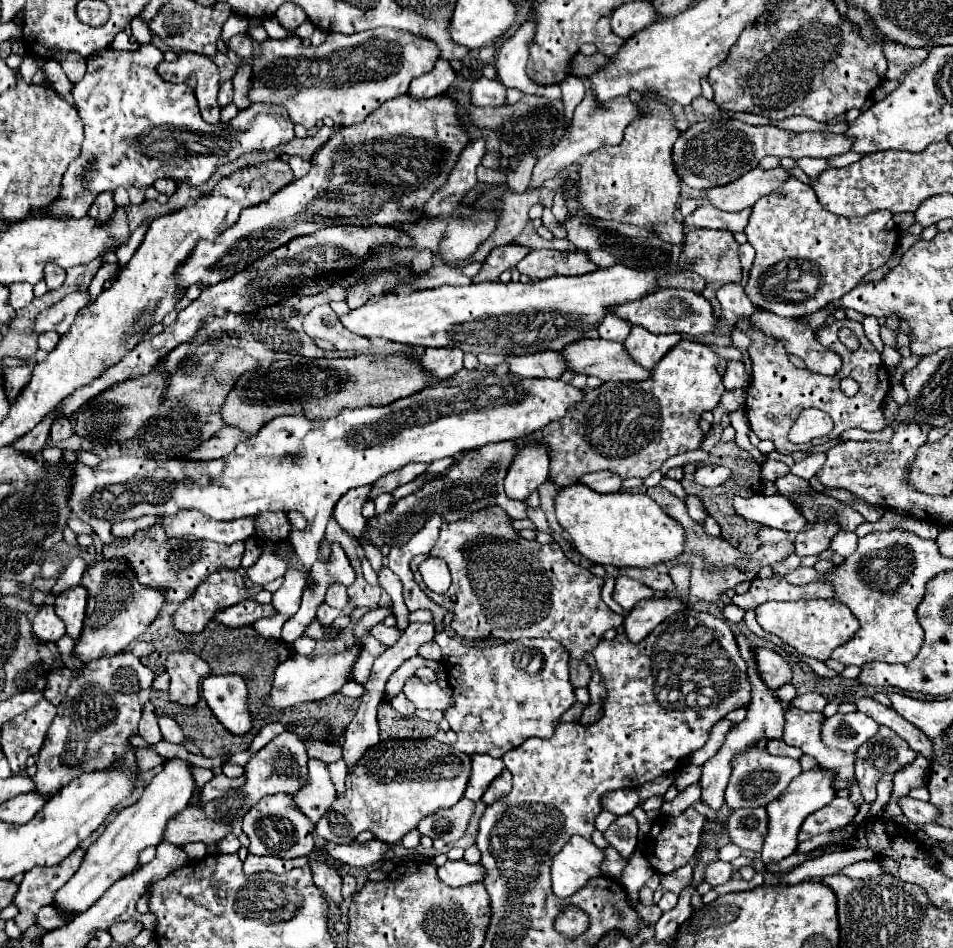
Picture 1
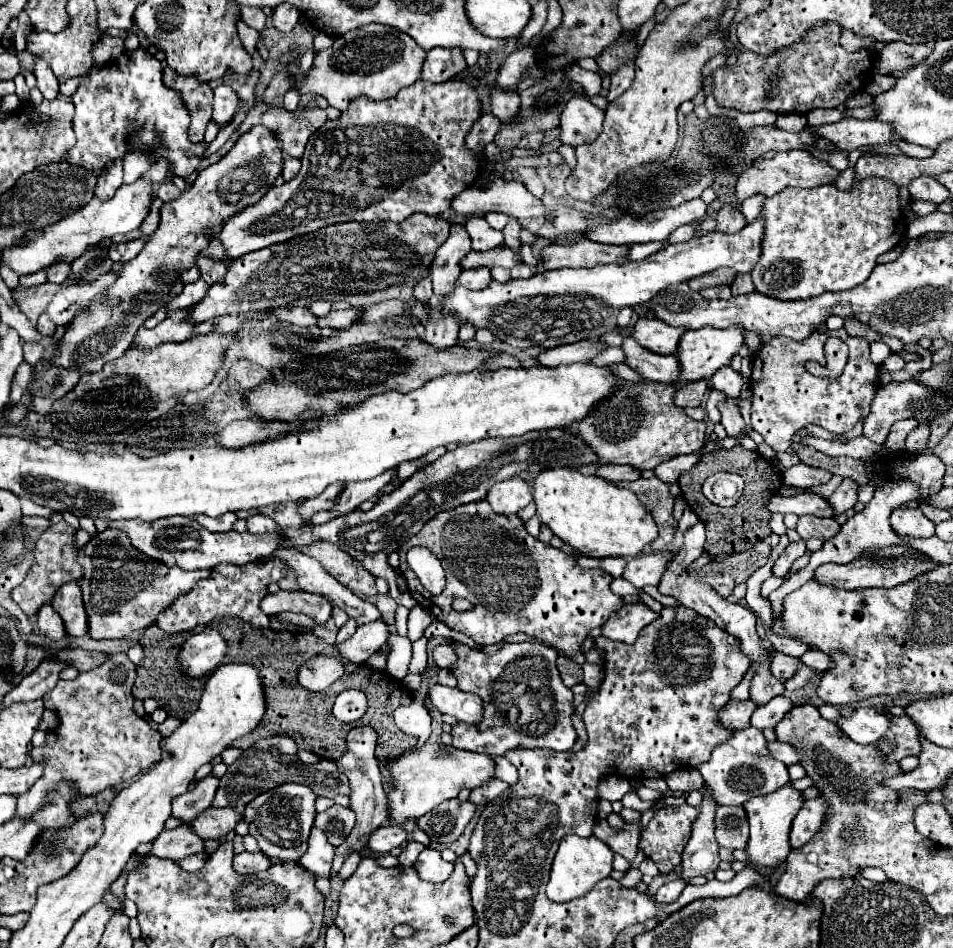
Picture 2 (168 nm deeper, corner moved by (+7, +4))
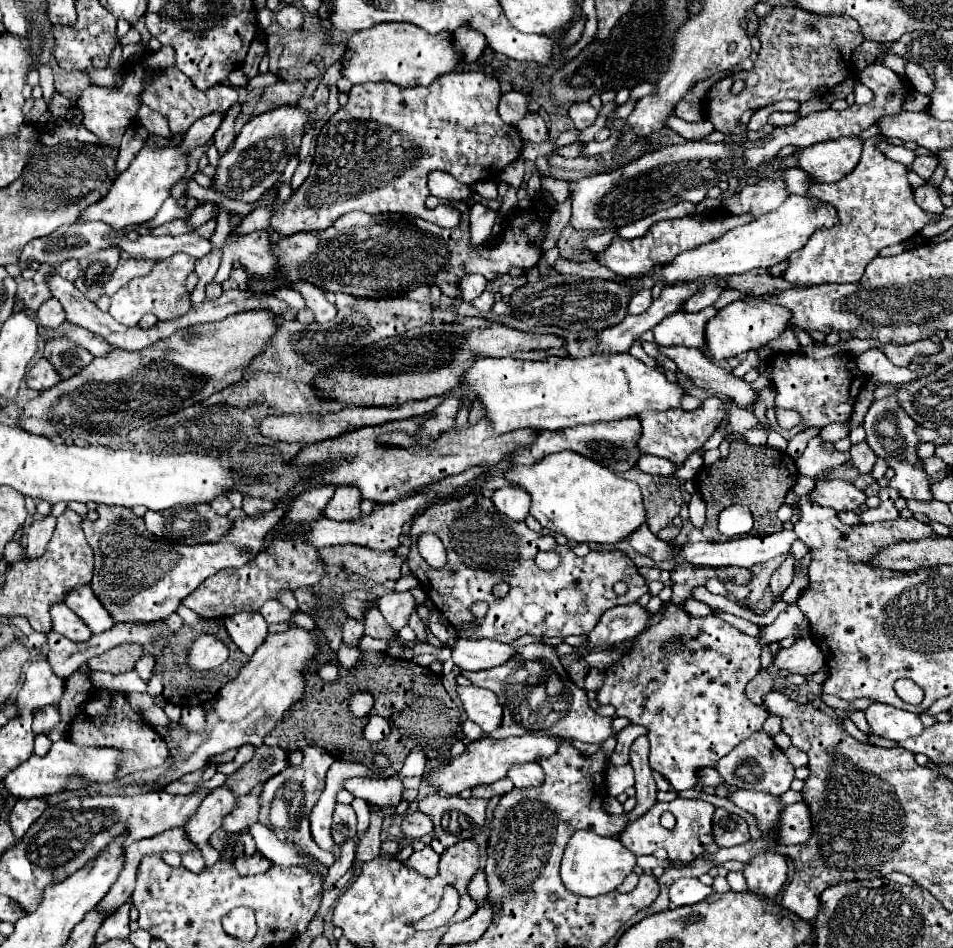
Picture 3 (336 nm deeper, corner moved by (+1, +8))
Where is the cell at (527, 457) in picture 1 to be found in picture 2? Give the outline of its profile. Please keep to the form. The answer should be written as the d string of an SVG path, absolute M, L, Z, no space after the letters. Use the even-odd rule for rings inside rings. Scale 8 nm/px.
M515 475L511 479L495 483L487 493L487 501L491 503L493 511L509 515L509 513L517 513L527 503L531 503L533 493L531 493L531 487L527 485L527 481L519 475Z

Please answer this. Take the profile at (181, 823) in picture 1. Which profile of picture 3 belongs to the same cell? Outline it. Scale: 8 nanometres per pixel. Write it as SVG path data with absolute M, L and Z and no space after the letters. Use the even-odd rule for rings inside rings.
M247 793L239 797L239 803L235 805L235 811L227 815L223 821L223 829L227 833L241 833L247 831L253 823L259 819L259 809L261 809L261 799L255 793Z

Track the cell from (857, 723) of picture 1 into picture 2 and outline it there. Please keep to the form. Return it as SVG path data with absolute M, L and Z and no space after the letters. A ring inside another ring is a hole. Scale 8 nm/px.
M857 707L851 715L839 717L835 725L855 743L869 745L881 739L881 735L885 735L885 731L889 729L889 719L873 711L873 707Z

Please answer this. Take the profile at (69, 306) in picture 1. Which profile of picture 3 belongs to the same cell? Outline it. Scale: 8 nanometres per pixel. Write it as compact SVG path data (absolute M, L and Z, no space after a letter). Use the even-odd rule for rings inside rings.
M127 259L127 261L121 261L119 267L115 269L115 273L111 275L111 279L107 281L105 293L113 295L117 289L121 289L133 277L141 277L141 275L151 273L155 265L157 265L157 261L151 261L151 259Z

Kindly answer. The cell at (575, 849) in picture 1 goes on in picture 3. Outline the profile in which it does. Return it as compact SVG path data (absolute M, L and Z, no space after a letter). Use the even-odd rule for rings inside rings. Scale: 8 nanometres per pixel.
M577 831L563 853L561 861L561 879L565 887L577 895L597 897L603 893L615 891L629 873L633 873L637 857L625 849L617 837L601 837L593 831Z

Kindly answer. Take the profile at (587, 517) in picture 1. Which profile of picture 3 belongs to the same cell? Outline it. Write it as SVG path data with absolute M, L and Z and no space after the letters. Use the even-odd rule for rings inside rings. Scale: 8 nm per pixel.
M573 451L567 453L551 453L533 465L511 465L505 471L505 479L531 495L531 515L549 531L561 533L567 539L579 543L605 543L615 545L619 539L625 539L635 531L641 523L645 523L645 509L641 499L641 489L637 483L617 477L607 467L579 455Z

